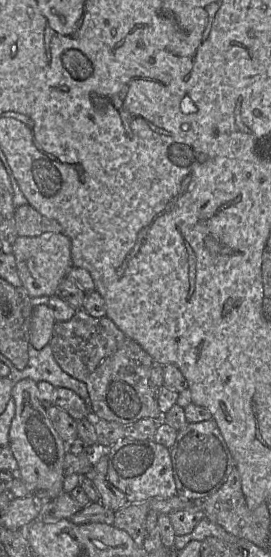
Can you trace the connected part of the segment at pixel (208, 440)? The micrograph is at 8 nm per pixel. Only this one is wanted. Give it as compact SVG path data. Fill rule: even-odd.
M214 419L188 423L178 430L177 438L169 448L176 495L190 501L203 501L217 492L226 482L235 461Z

